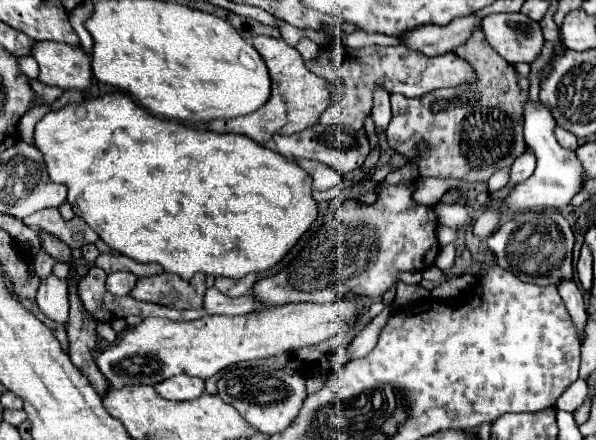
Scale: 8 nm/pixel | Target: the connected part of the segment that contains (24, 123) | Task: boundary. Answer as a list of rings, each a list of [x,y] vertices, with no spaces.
[[[31,108],[31,110],[19,120],[19,126],[17,126],[21,140],[23,140],[23,142],[29,142],[29,144],[35,144],[33,130],[35,130],[35,124],[39,122],[39,120],[35,118],[35,110],[37,110],[37,108]]]

